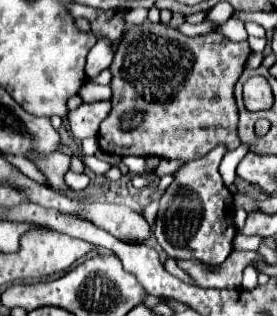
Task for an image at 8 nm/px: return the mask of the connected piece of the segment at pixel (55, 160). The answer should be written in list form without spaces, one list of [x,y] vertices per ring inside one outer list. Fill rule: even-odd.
[[[30,151],[28,159],[46,175],[52,187],[58,190],[68,190],[69,187],[64,183],[64,173],[70,169],[70,157],[62,153],[50,153],[50,155],[40,155],[38,151]]]

